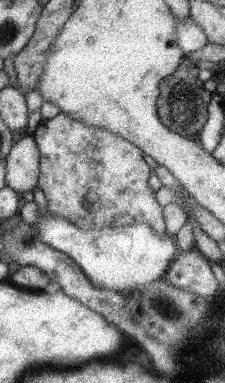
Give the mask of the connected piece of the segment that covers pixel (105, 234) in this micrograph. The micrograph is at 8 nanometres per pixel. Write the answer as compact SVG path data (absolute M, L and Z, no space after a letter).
M41 187L33 189L32 192L33 201L38 205L38 221L31 225L33 239L38 239L69 255L88 276L94 287L122 293L148 285L167 275L169 265L176 255L176 243L170 234L160 235L146 223L84 231L66 221L64 217L48 213L48 200Z

